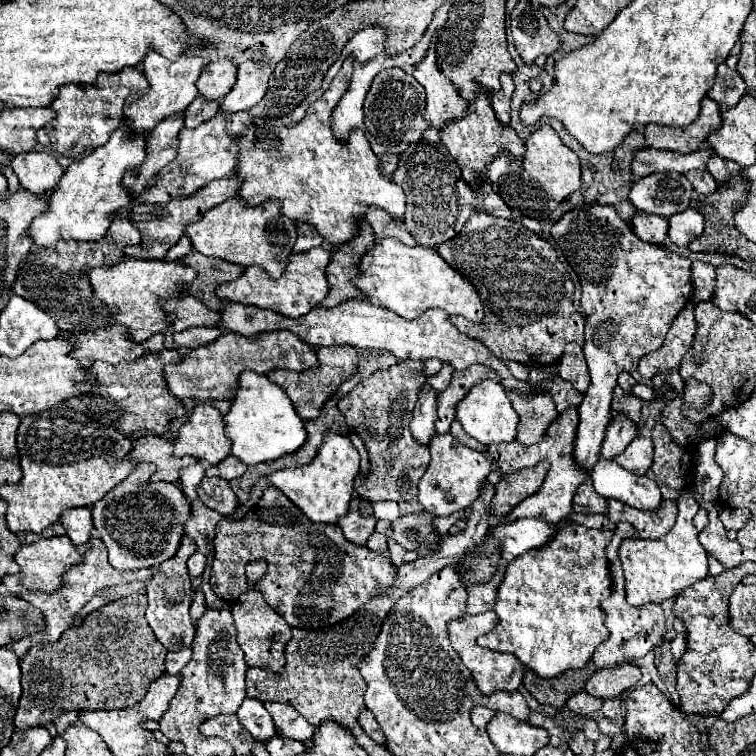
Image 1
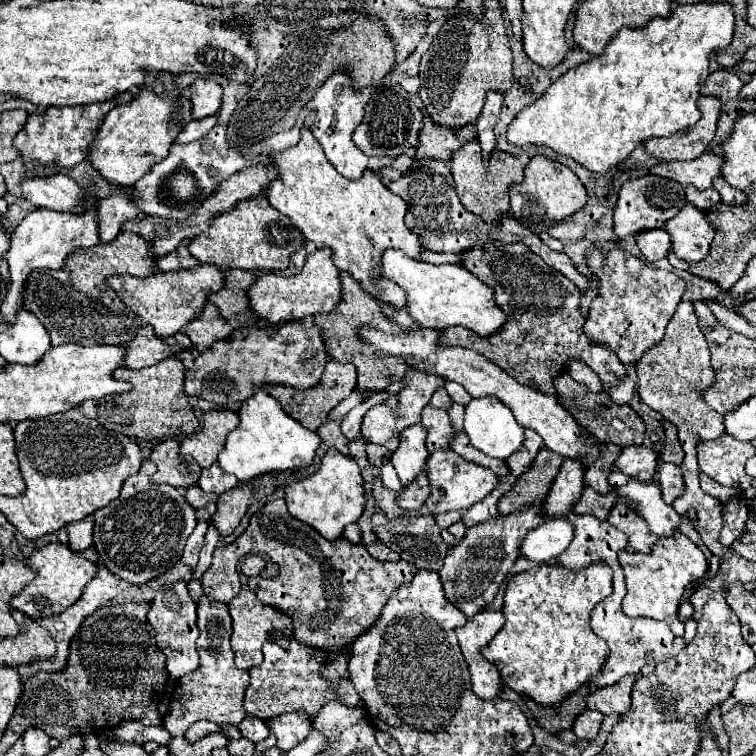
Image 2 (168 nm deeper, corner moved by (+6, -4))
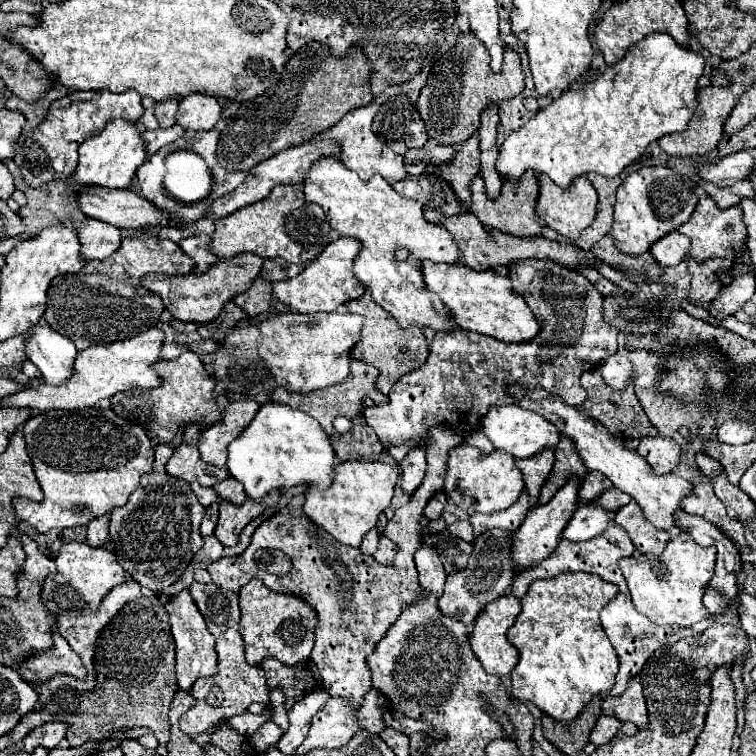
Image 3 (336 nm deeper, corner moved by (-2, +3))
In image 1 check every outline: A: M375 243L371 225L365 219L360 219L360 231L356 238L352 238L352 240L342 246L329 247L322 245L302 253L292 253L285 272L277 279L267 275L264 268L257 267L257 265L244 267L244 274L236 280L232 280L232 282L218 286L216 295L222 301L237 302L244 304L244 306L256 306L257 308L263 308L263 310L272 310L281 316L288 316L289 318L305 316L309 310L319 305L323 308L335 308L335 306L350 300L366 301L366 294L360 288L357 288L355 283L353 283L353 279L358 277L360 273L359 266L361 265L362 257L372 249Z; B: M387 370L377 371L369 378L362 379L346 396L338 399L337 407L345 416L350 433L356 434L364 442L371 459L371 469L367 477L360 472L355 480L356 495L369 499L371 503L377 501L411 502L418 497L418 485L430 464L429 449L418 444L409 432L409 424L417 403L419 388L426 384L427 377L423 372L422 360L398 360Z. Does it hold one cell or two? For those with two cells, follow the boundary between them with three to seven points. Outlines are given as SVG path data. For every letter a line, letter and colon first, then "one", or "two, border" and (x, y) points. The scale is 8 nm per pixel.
A: two, border (329, 247), (331, 256), (325, 271), (329, 288), (328, 293), (320, 304)
B: one

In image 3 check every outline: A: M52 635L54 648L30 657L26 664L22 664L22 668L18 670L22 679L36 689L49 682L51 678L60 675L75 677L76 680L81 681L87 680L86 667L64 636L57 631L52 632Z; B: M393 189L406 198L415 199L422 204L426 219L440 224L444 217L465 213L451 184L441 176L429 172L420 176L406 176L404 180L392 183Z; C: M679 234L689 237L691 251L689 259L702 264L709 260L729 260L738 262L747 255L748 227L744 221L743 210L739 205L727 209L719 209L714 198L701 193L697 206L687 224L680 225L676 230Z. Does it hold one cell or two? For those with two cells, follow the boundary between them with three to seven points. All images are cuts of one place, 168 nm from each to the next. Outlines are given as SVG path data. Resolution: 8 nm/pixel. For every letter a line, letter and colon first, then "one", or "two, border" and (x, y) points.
A: one
B: one
C: one

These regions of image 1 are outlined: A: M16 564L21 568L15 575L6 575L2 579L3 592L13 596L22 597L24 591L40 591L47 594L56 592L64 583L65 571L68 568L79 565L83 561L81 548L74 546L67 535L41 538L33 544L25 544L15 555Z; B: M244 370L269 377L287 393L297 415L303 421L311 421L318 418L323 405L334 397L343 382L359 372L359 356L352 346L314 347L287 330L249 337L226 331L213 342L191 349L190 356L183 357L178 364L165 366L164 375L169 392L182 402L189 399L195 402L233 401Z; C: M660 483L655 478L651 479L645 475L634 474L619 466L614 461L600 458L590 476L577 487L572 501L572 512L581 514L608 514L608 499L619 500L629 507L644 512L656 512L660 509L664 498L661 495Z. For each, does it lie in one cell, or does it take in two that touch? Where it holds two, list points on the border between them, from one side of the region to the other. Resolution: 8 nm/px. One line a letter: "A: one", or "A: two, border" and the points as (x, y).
A: one
B: two, border (317, 347), (316, 367), (298, 372), (275, 368), (266, 375)
C: two, border (590, 475), (594, 489), (607, 499)

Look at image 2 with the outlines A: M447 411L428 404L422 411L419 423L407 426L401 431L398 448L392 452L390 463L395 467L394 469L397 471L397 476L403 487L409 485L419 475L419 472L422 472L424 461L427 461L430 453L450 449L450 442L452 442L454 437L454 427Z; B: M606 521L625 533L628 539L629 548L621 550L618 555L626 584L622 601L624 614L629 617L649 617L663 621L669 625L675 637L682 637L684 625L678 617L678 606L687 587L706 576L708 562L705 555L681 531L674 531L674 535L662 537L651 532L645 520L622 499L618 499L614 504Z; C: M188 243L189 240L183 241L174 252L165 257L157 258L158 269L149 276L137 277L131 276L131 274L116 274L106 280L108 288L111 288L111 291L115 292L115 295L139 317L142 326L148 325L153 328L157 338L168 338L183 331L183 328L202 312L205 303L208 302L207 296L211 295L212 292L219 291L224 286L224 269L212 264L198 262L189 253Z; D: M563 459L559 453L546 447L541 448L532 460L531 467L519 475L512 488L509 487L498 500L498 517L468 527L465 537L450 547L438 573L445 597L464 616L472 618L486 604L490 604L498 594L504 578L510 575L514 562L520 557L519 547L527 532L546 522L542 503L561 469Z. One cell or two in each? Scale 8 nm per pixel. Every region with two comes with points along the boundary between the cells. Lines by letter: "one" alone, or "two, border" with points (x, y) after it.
A: two, border (419, 421), (426, 430), (425, 446), (429, 453)
B: two, border (660, 537), (647, 552), (629, 548)
C: two, border (200, 263), (172, 271), (157, 270)
D: two, border (541, 505), (529, 503), (515, 511), (499, 515)

